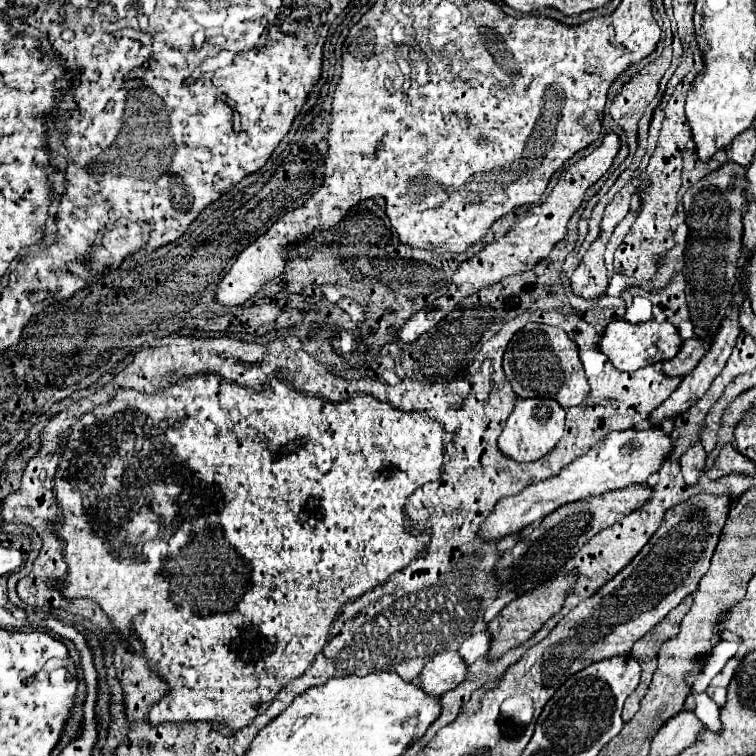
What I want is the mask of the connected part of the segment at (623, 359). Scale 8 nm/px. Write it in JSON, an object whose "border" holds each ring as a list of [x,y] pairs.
{"border":[[[613,320],[607,324],[597,348],[607,356],[607,360],[621,372],[635,372],[643,366],[673,358],[679,350],[679,334],[673,324],[669,322],[643,322],[643,324],[631,324],[625,320]]]}

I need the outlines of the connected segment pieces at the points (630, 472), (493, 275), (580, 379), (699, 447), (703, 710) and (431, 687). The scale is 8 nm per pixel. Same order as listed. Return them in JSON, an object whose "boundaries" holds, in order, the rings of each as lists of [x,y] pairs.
{"boundaries":[[[[629,428],[621,432],[609,432],[601,442],[591,446],[587,454],[575,458],[557,476],[529,484],[521,492],[501,498],[489,512],[489,516],[481,522],[477,536],[481,536],[481,540],[485,542],[499,540],[503,536],[523,530],[529,524],[541,522],[547,514],[551,514],[563,504],[587,496],[599,496],[607,490],[617,490],[631,484],[645,484],[647,476],[659,470],[659,464],[665,460],[669,452],[671,452],[671,436],[667,436],[659,428],[643,428],[643,430]]],[[[609,132],[603,136],[601,144],[585,158],[577,160],[575,164],[571,164],[569,168],[565,168],[559,176],[559,182],[557,186],[551,190],[551,194],[547,196],[547,200],[541,204],[541,206],[533,206],[529,210],[529,214],[515,222],[505,236],[501,236],[499,240],[495,242],[489,242],[487,246],[481,248],[481,252],[465,262],[459,264],[459,268],[453,272],[451,276],[451,282],[449,282],[449,288],[447,288],[447,294],[441,296],[441,304],[437,308],[421,308],[419,312],[415,312],[409,320],[403,322],[403,326],[399,328],[399,334],[397,338],[401,342],[413,342],[417,340],[423,332],[427,332],[429,328],[433,328],[441,318],[445,318],[465,296],[477,292],[479,288],[487,286],[487,284],[493,284],[493,282],[499,282],[503,280],[505,276],[513,276],[513,274],[519,274],[519,272],[525,272],[529,268],[533,268],[533,264],[537,264],[539,260],[547,258],[551,248],[563,240],[565,232],[567,232],[567,222],[571,218],[571,214],[581,206],[581,200],[583,200],[583,194],[585,190],[597,182],[611,166],[613,158],[617,156],[619,152],[619,138],[617,134]]],[[[529,322],[519,330],[507,344],[503,356],[503,370],[519,398],[553,398],[563,408],[579,406],[589,394],[587,376],[577,354],[577,344],[567,336],[565,330],[549,324]]],[[[697,440],[695,444],[689,444],[689,448],[685,450],[685,454],[681,456],[681,472],[683,472],[683,478],[687,480],[687,484],[695,484],[699,474],[703,472],[705,468],[705,450],[703,450],[703,444],[701,440]]],[[[705,692],[695,696],[695,716],[701,722],[705,722],[709,728],[713,728],[715,732],[719,730],[719,718],[717,718],[717,714],[719,714],[719,706]]],[[[443,650],[423,666],[419,674],[419,686],[429,696],[441,696],[463,682],[465,670],[467,666],[455,650]]]]}

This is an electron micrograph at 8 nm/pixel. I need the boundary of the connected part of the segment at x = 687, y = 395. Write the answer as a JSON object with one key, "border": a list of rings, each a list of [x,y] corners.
{"border":[[[733,308],[733,312],[729,314],[729,318],[723,320],[721,330],[717,332],[717,336],[715,336],[715,340],[713,340],[709,352],[703,356],[703,360],[697,364],[697,368],[695,368],[693,372],[689,372],[689,374],[681,380],[679,388],[677,388],[661,406],[657,406],[657,408],[649,414],[649,422],[651,422],[653,426],[661,426],[661,422],[667,420],[667,418],[677,418],[677,416],[681,416],[685,410],[689,410],[689,406],[693,406],[693,404],[709,390],[709,386],[711,386],[711,382],[715,380],[715,376],[723,370],[723,366],[725,366],[725,362],[727,362],[727,358],[729,358],[729,354],[731,354],[731,350],[733,350],[733,346],[735,346],[735,340],[737,340],[737,336],[739,336],[739,332],[741,332],[741,328],[739,328],[739,324],[737,324],[737,310]]]}

